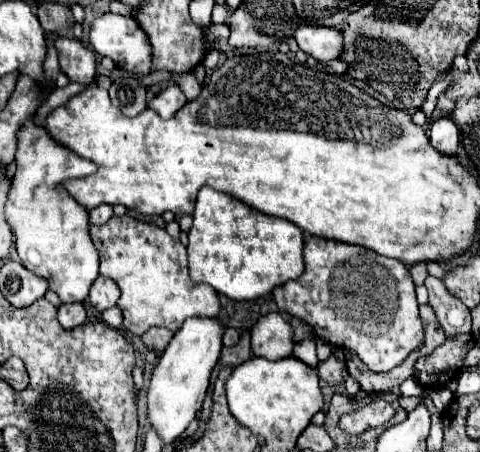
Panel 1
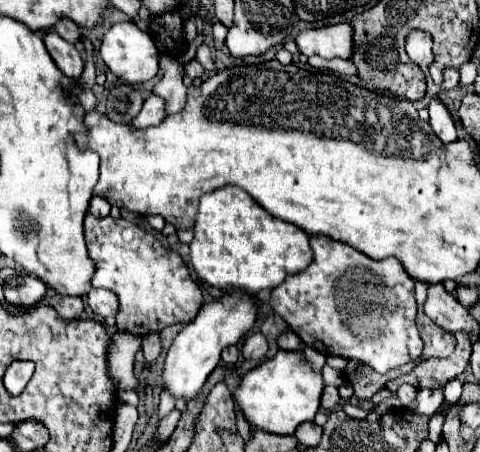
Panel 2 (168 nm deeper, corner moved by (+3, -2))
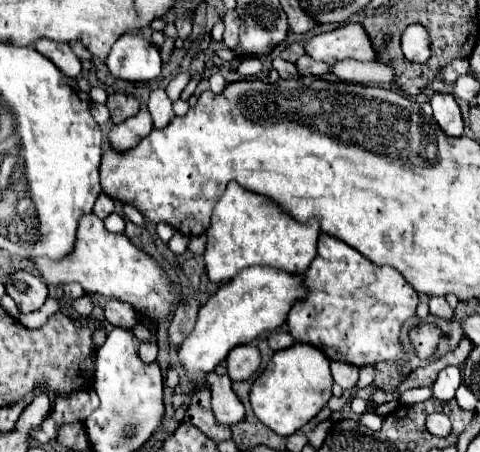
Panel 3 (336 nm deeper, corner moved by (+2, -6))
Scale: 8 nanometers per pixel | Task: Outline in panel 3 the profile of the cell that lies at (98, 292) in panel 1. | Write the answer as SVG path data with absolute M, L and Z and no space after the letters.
M108 300L104 306L104 316L112 326L122 326L122 328L134 328L138 324L136 312L132 310L132 306L128 306L126 302L116 302L116 300Z

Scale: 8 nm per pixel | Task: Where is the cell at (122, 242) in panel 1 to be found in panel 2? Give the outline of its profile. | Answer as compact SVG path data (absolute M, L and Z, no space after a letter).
M87 214L85 242L89 258L95 264L93 288L113 290L119 298L119 330L145 336L149 332L161 332L165 326L177 322L191 322L197 316L203 302L199 284L191 278L181 256L163 248L153 234L125 218L95 218Z

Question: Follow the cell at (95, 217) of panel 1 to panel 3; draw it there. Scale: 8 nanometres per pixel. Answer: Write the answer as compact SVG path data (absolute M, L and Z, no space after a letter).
M100 194L98 198L96 198L96 204L94 204L94 214L100 218L100 220L104 220L108 214L112 214L114 212L114 200L112 198L108 198L106 194Z

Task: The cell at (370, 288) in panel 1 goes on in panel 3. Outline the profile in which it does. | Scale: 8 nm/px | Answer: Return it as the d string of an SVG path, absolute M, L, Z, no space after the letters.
M320 234L318 238L318 256L310 264L310 268L300 276L302 286L306 288L306 296L296 300L292 310L286 316L288 332L296 342L312 344L322 350L330 360L348 362L352 366L368 366L376 362L404 362L408 354L400 344L402 324L416 314L418 294L416 290L400 276L392 266L376 266L368 262L358 250L352 250L346 242L338 238L330 238L328 234Z

